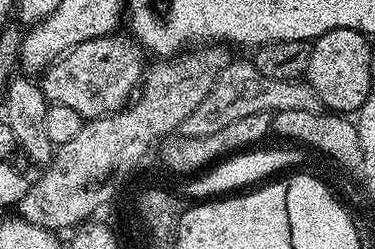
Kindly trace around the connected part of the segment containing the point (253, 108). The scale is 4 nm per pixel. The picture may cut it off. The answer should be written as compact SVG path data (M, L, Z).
M231 61L223 73L215 81L211 93L199 101L199 109L187 117L187 121L181 124L185 127L185 133L190 139L207 137L211 133L219 133L231 121L239 121L243 117L251 117L251 113L263 113L268 111L276 113L287 109L307 109L308 111L322 110L321 98L313 92L308 82L296 79L276 79L275 77L263 77L259 69L255 69L252 61L237 63Z

